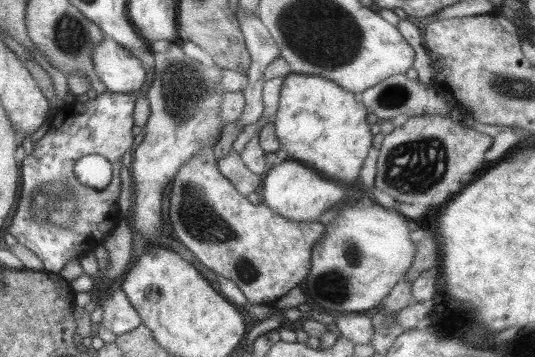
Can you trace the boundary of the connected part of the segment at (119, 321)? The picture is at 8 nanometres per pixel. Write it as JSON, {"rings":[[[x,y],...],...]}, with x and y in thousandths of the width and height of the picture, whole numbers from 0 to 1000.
{"rings":[[[221,810],[191,849],[194,882],[189,913],[215,933],[217,941],[249,927],[265,908],[264,885],[236,821],[228,810]]]}

